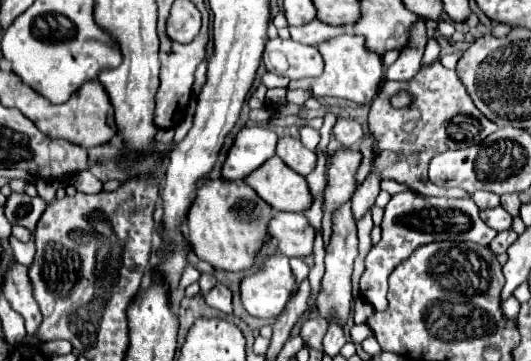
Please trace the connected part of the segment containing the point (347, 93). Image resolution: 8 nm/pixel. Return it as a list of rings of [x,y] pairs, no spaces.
[[[343,34],[343,36],[337,36],[337,38],[331,38],[331,40],[325,40],[325,42],[317,44],[317,50],[321,52],[323,62],[325,62],[323,74],[317,76],[317,78],[293,80],[289,84],[289,88],[311,90],[317,98],[337,96],[337,98],[351,100],[355,104],[367,104],[375,98],[375,94],[379,90],[381,76],[383,76],[381,58],[379,58],[379,54],[369,54],[369,50],[365,50],[365,40],[361,36]]]

